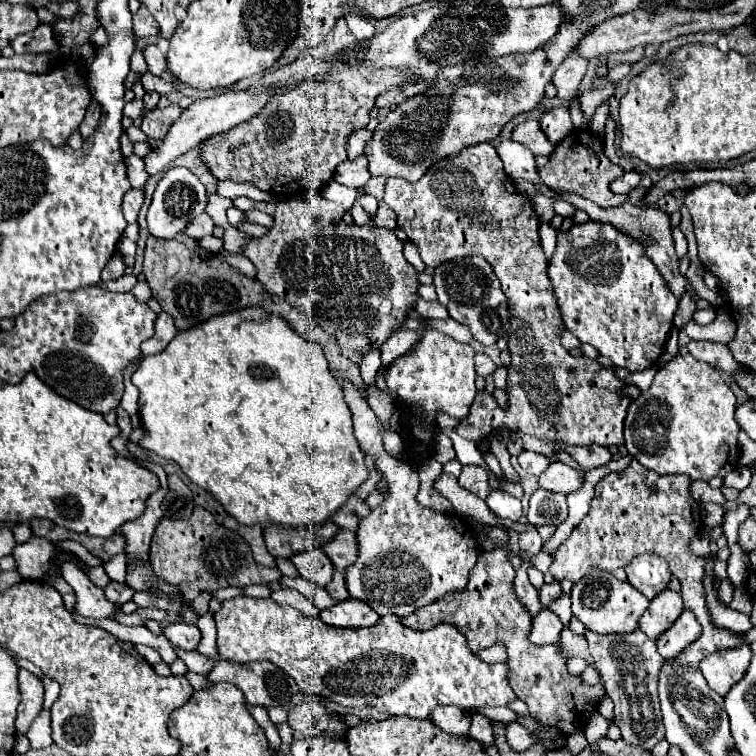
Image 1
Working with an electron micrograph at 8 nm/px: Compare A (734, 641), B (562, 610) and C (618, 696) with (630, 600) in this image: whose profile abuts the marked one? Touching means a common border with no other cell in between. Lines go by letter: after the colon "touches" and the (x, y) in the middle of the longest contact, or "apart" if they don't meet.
A: touches (593, 571)
B: touches (571, 603)
C: touches (610, 633)

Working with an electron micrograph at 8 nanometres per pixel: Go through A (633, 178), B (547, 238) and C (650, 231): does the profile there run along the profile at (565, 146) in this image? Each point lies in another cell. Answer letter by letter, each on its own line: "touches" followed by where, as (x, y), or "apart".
A: touches (611, 183)
B: apart
C: touches (592, 200)

